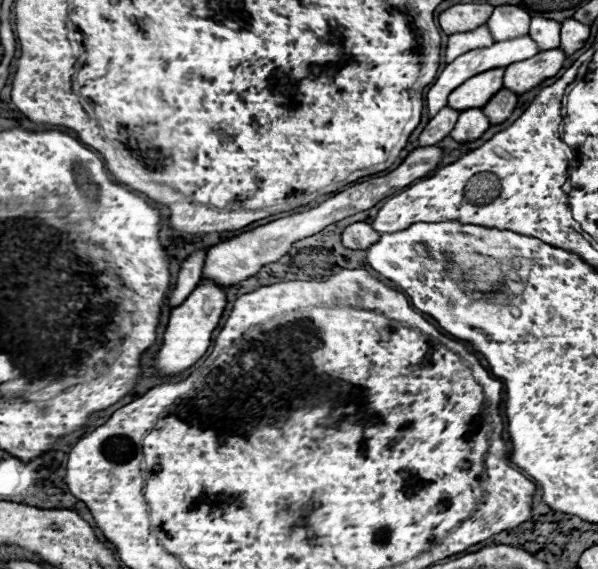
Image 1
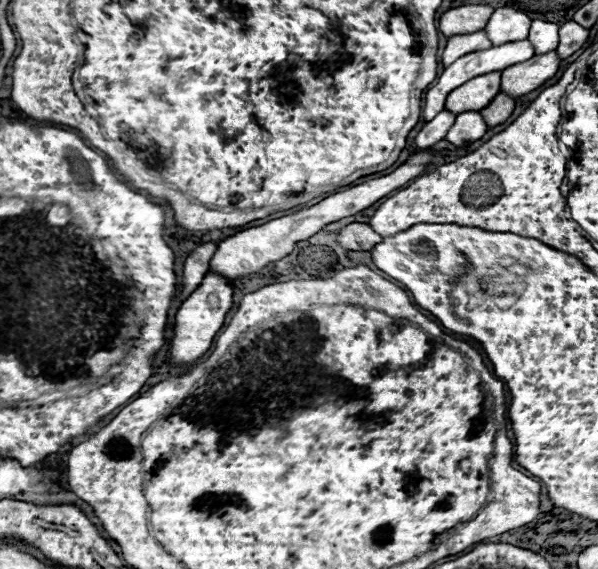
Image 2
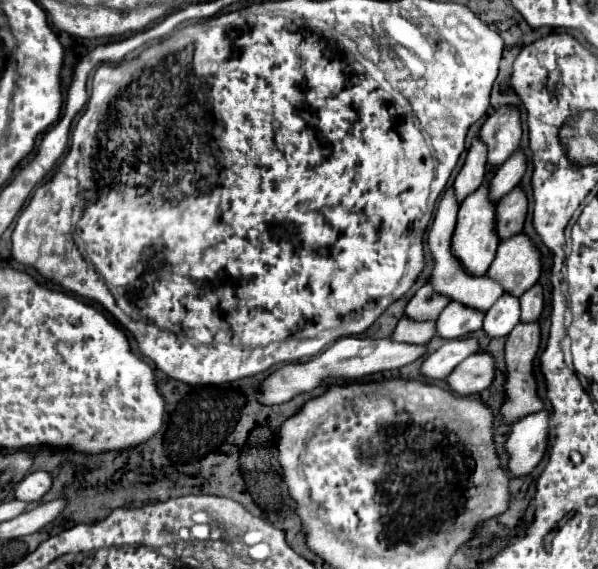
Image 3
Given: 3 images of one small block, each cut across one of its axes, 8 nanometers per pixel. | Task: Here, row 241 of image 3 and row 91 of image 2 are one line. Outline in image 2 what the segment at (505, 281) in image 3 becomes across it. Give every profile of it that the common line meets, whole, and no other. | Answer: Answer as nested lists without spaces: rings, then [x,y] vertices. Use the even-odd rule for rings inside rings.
[[[556,50],[538,54],[526,62],[502,70],[502,90],[508,90],[508,94],[512,94],[514,98],[524,96],[550,80],[558,72],[558,68],[560,56]]]

